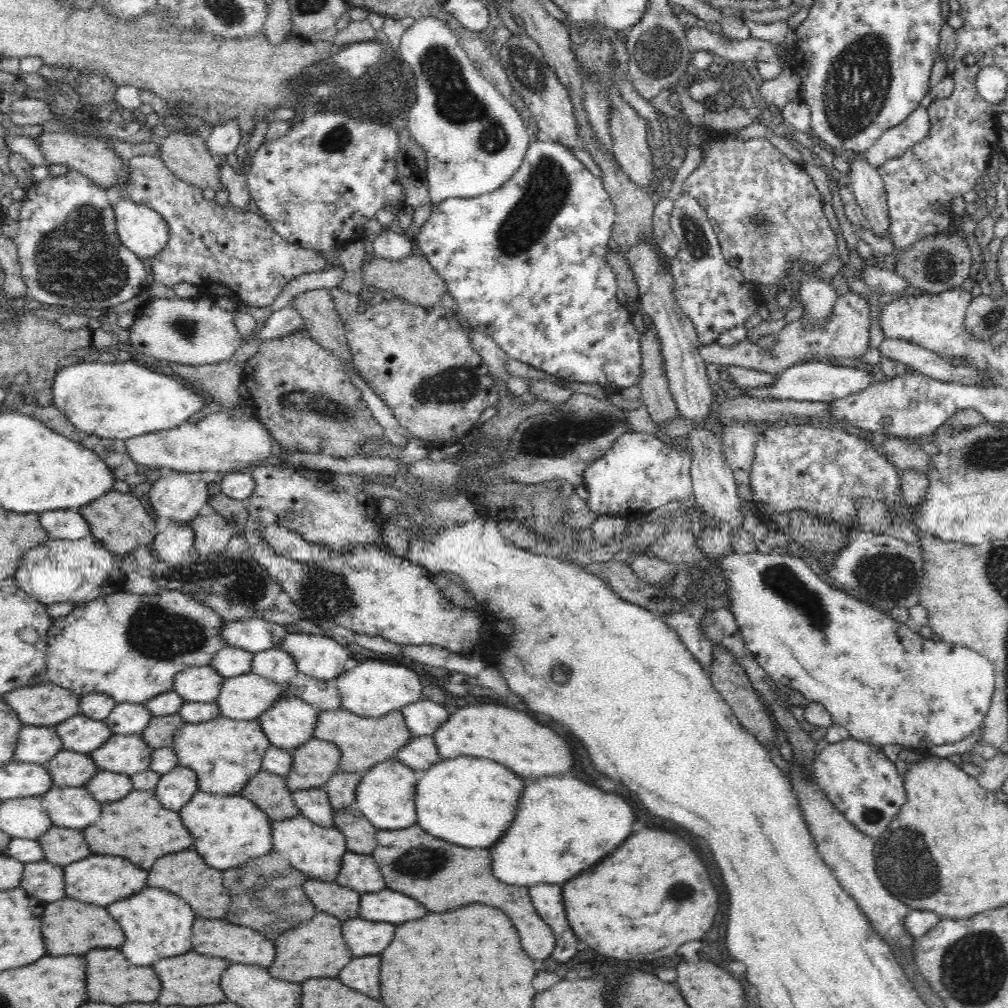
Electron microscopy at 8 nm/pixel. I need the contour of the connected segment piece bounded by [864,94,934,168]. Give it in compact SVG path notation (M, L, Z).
M927 94L904 122L880 135L880 138L864 153L866 160L878 168L892 158L898 158L924 138L928 138L931 134L928 107L933 99Z

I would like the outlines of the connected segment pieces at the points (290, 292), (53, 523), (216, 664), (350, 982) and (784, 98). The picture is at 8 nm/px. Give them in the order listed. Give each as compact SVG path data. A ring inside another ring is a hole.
M331 267L324 271L314 271L293 278L287 287L275 298L275 302L271 304L270 310L276 312L281 308L290 306L291 300L302 292L314 289L329 289L339 285L344 278L344 268Z
M50 510L40 514L40 523L52 539L79 539L91 535L91 529L78 512Z
M228 645L221 648L210 661L210 666L225 678L251 672L253 653Z
M364 956L354 958L338 976L340 982L346 986L368 994L370 998L380 996L380 956Z
M785 66L775 79L760 84L759 95L768 106L774 104L778 108L784 108L788 102L799 96L800 86L800 75L790 66Z

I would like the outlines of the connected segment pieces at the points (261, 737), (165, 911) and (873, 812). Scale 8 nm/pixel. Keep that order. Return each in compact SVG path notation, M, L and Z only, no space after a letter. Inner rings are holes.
M224 715L206 722L184 723L175 730L171 746L179 765L197 774L199 790L214 795L240 795L244 785L262 770L261 760L270 747L272 744L257 719L240 721Z
M146 886L138 894L132 894L132 898L112 902L105 909L122 926L126 934L122 952L136 966L148 966L154 960L178 956L178 954L192 950L190 938L192 938L192 922L196 914L184 900L180 900L178 896L166 890L156 890L156 888Z
M852 738L826 746L818 756L815 756L814 779L826 798L852 823L860 832L873 838L884 834L890 821L895 818L906 802L906 789L903 776L898 774L894 762L890 761L882 748L869 743L859 742Z

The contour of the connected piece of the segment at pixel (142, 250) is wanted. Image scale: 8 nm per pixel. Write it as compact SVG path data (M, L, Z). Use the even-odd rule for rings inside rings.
M128 199L120 200L112 208L122 244L139 258L155 257L166 246L169 226L155 210Z

